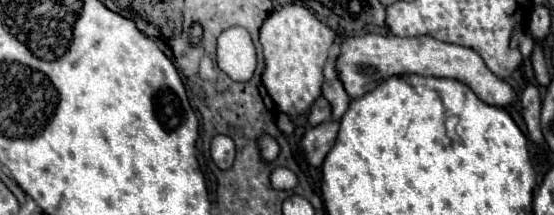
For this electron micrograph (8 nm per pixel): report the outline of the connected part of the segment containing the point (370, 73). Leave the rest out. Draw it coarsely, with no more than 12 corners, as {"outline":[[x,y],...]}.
{"outline":[[347,37],[335,61],[351,99],[391,75],[457,79],[515,101],[473,49],[433,37]]}

